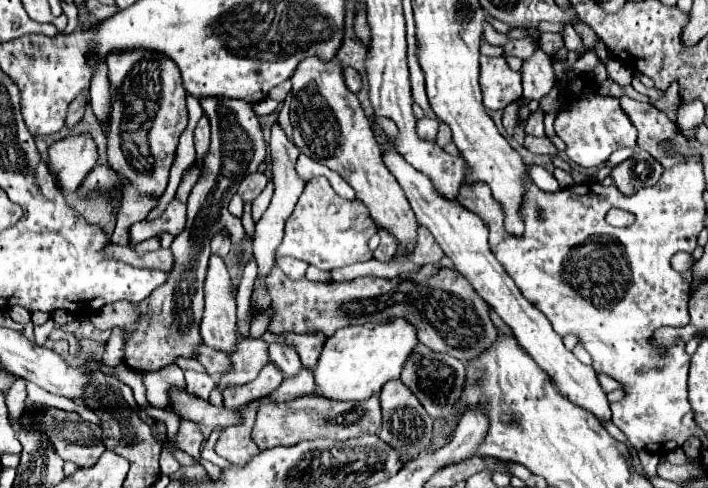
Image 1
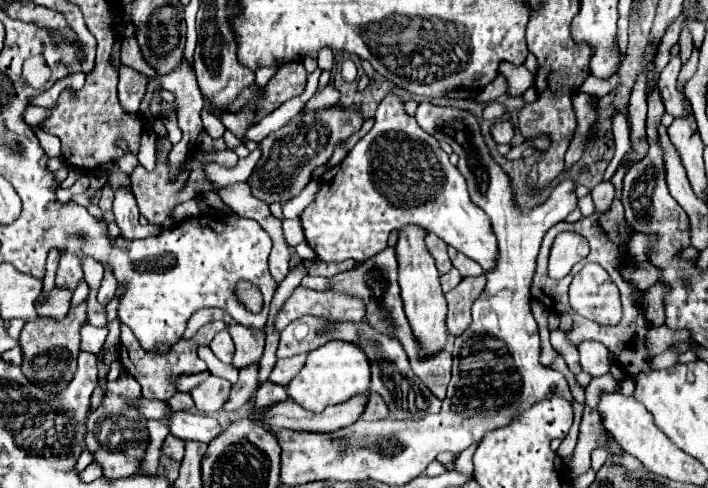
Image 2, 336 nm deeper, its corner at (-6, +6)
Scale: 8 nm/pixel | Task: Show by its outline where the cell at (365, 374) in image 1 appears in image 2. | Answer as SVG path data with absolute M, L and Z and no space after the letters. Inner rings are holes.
M331 340L321 348L309 352L303 370L289 382L287 392L289 398L299 402L305 410L321 412L325 406L347 402L355 394L363 394L369 388L371 388L371 364L367 362L367 354L363 354L363 348L355 346L355 342Z

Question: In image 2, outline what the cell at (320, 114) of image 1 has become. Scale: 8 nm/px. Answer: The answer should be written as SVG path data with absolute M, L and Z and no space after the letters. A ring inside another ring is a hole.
M407 224L397 230L397 244L395 244L395 256L399 262L399 286L401 286L401 298L405 306L405 314L409 318L409 324L413 328L415 338L421 344L421 354L437 354L445 348L447 342L447 328L445 328L445 316L447 316L447 302L439 284L439 270L435 266L435 260L431 258L431 252L425 246L427 232L421 230L421 226Z

